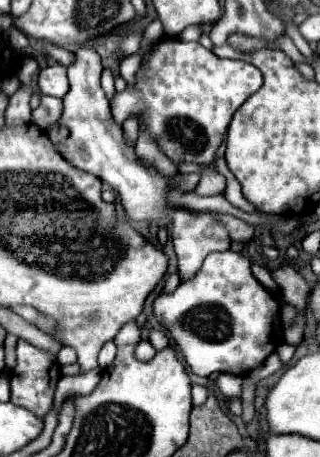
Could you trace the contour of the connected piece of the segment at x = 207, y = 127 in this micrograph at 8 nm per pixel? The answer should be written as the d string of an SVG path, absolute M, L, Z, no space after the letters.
M162 38L152 44L142 54L140 70L136 72L136 82L128 84L126 90L118 92L110 102L114 120L122 124L128 118L138 120L140 126L146 128L152 140L160 146L160 150L178 166L182 162L206 164L216 158L216 150L220 148L224 134L228 130L230 118L242 106L242 102L254 94L262 86L262 72L242 60L222 60L212 50L206 50L200 42L182 42L176 38Z

